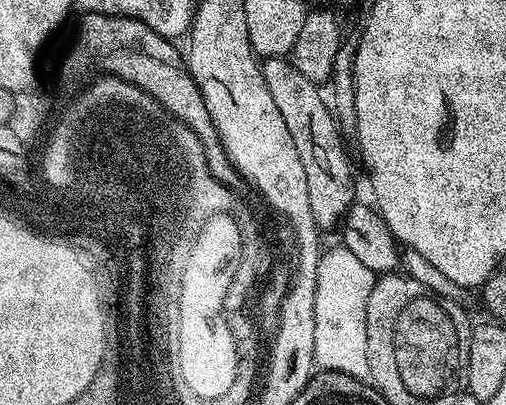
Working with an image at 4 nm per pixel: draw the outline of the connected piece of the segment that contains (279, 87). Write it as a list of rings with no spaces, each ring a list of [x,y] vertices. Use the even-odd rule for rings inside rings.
[[[290,58],[262,60],[265,85],[269,85],[269,93],[285,126],[289,129],[289,137],[293,137],[293,145],[297,145],[297,153],[301,157],[301,165],[305,165],[305,181],[309,188],[309,204],[313,211],[313,221],[320,229],[340,226],[352,203],[356,202],[355,175],[351,172],[351,163],[347,160],[347,151],[343,148],[345,136],[339,130],[338,122],[332,114],[332,108],[320,88],[301,69],[295,67]]]

